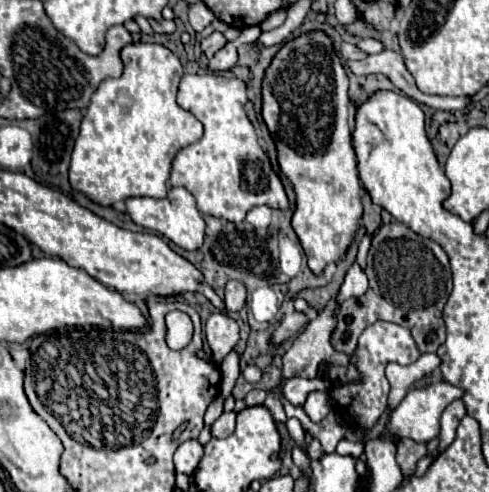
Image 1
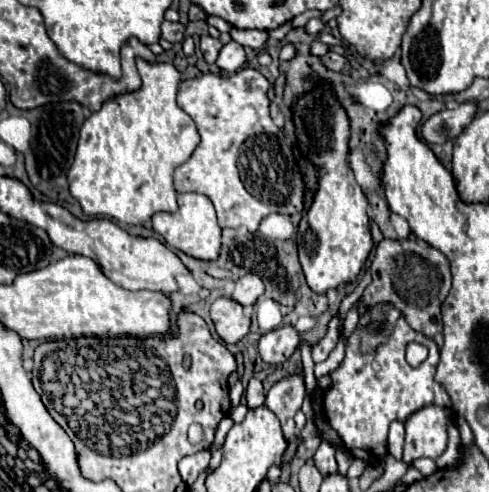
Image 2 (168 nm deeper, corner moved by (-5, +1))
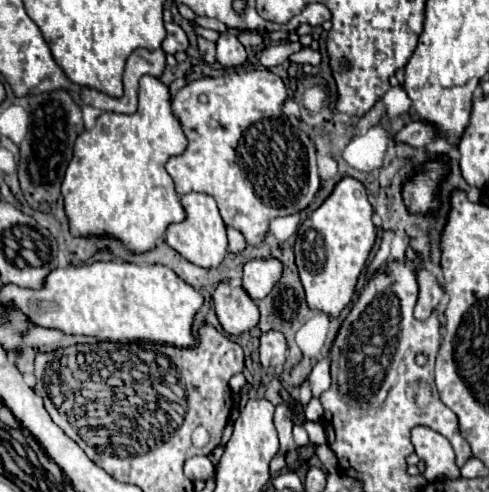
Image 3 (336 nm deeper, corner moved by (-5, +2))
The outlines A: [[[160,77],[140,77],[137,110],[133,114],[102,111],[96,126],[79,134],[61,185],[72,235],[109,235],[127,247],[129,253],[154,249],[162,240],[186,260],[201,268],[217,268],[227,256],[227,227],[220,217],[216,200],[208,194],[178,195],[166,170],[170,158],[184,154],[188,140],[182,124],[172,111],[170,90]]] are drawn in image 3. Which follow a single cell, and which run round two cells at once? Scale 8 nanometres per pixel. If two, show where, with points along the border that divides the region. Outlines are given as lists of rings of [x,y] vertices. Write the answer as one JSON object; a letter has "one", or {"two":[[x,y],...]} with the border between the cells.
{"A":{"two":[[181,195],[179,200],[184,216],[181,220],[170,223],[165,228],[165,239]]}}

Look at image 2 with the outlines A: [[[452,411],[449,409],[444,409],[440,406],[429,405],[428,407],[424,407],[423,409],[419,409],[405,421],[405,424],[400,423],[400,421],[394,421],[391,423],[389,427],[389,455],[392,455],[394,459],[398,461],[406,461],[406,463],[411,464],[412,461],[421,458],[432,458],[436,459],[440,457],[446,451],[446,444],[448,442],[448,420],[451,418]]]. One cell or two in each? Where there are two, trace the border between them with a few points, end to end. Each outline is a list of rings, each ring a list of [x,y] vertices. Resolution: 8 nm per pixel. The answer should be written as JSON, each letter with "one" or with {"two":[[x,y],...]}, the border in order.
{"A":{"two":[[405,424],[402,446],[403,459]]}}

